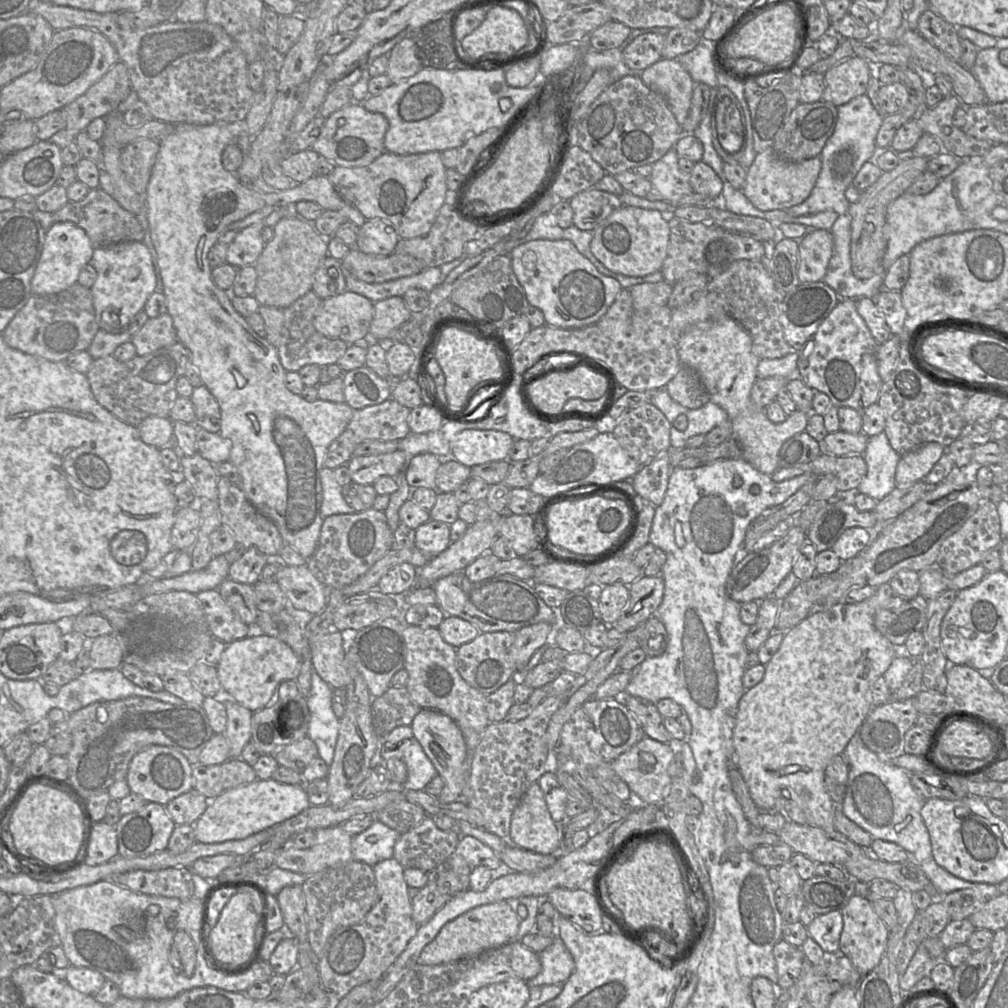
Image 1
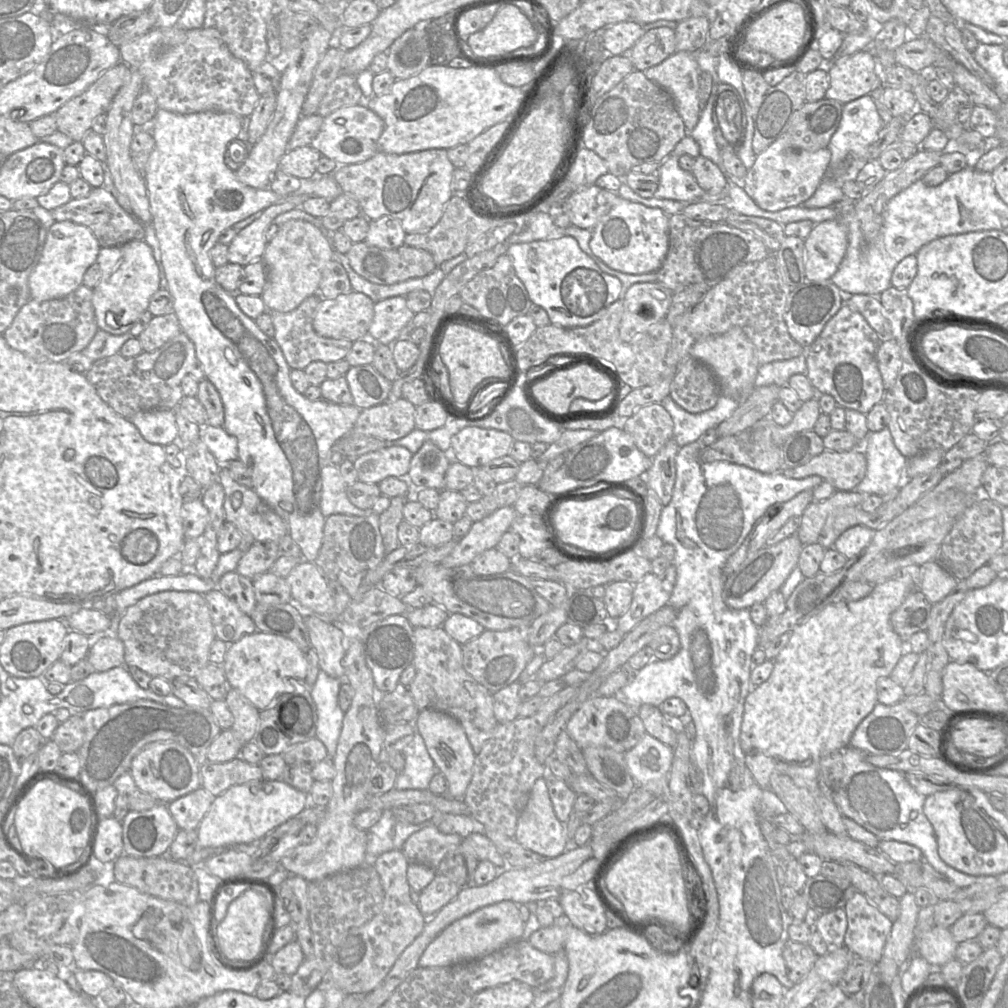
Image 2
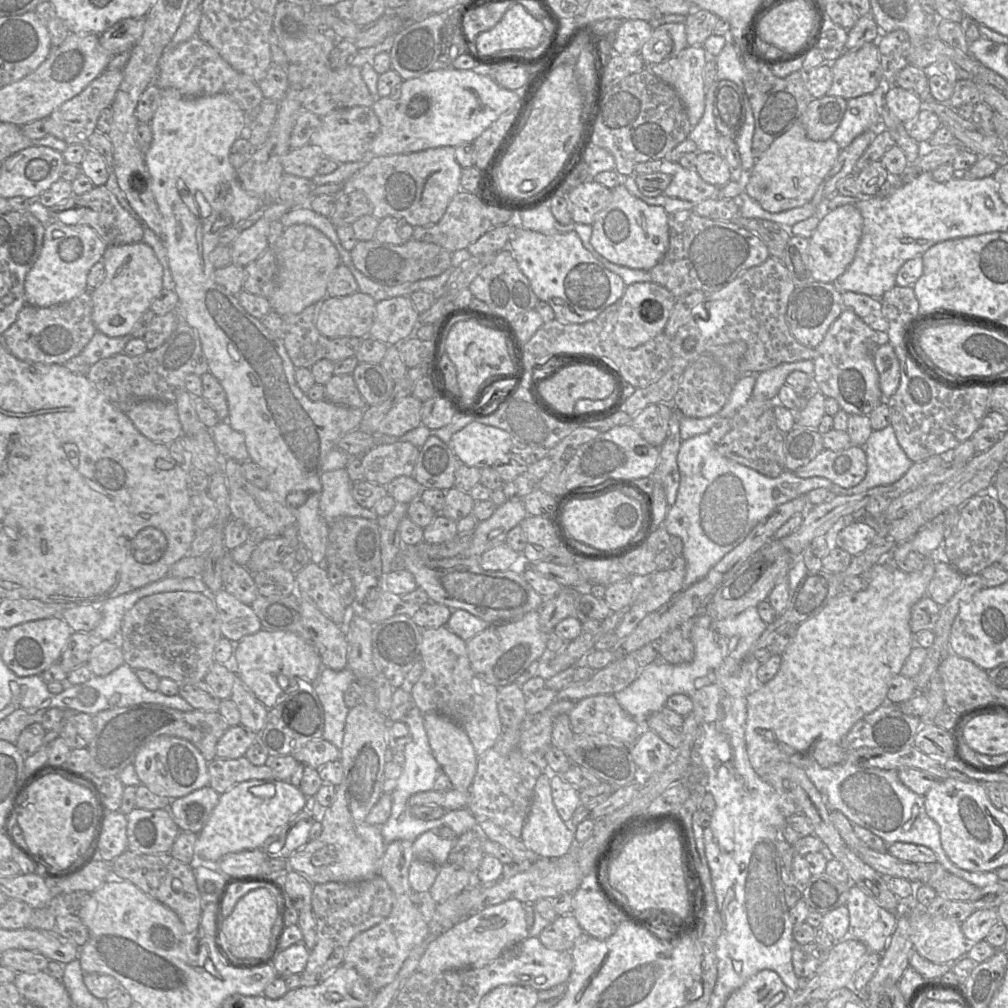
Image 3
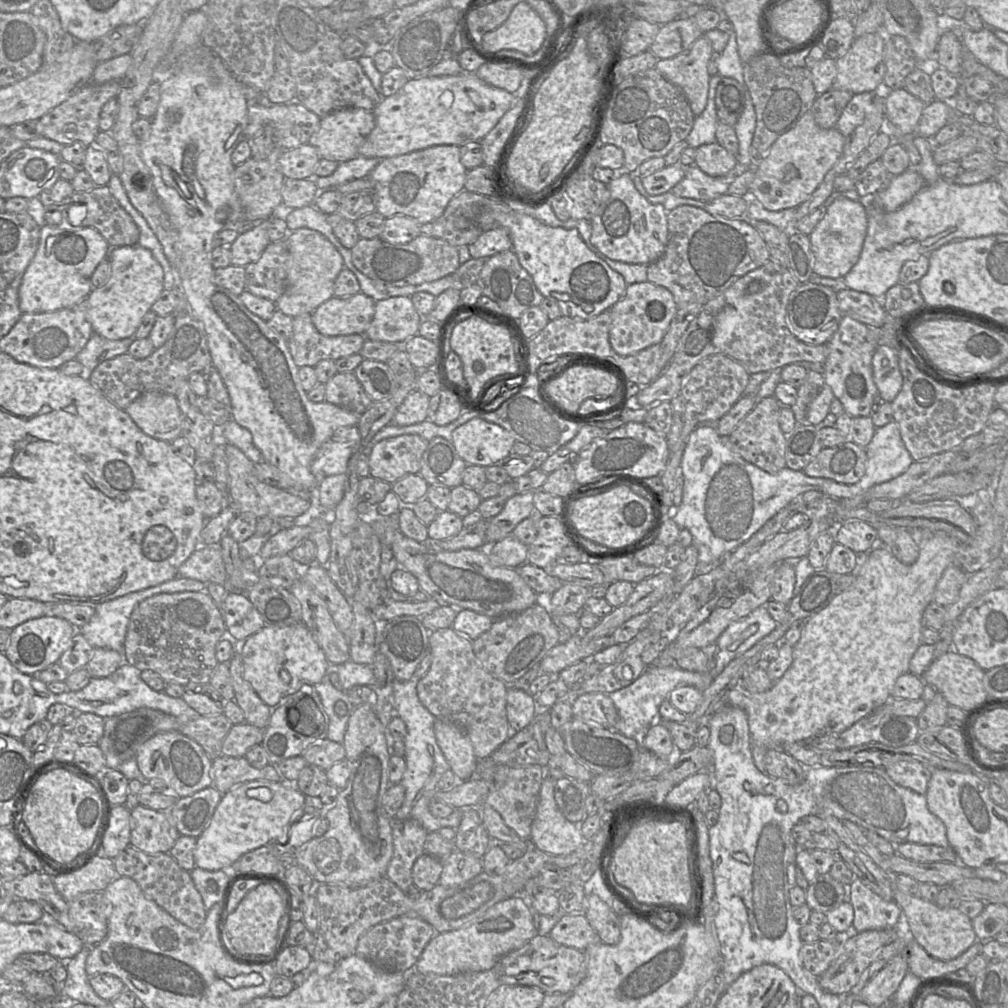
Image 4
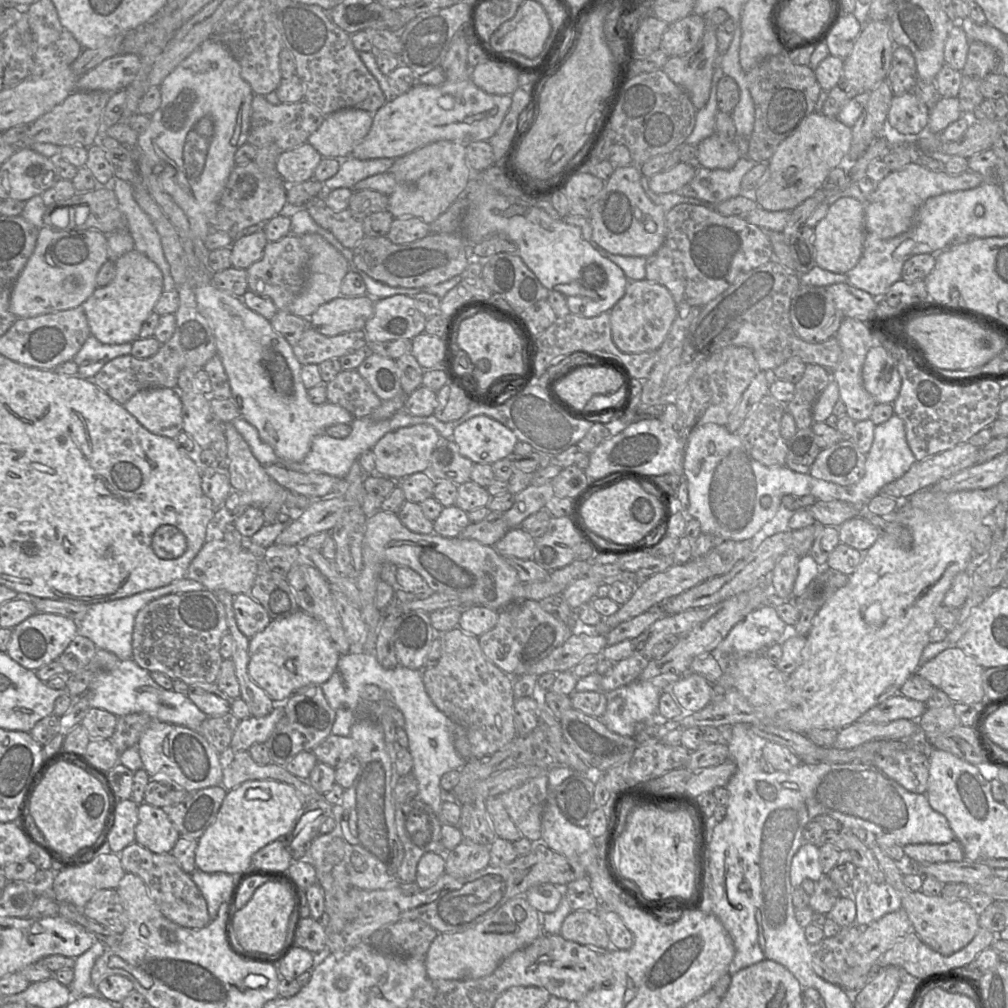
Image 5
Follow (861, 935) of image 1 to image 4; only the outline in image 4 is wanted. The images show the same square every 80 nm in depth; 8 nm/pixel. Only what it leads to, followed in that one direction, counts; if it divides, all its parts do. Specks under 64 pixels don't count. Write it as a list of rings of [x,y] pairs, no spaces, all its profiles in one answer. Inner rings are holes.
[[[855,877],[849,885],[849,902],[854,909],[851,932],[897,928],[902,922],[898,904],[882,899],[859,878]]]

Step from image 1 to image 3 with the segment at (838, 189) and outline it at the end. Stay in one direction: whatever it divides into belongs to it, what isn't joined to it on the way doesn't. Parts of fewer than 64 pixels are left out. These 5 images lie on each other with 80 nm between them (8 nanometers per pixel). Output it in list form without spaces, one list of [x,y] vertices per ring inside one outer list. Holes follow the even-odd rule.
[[[865,94],[848,99],[841,123],[832,135],[840,149],[847,147],[857,136],[867,130],[879,130],[881,116],[877,112],[877,97]]]

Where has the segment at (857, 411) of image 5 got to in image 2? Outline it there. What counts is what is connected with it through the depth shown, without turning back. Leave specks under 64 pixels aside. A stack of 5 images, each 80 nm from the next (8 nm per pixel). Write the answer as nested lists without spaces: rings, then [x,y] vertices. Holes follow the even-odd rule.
[[[844,303],[839,311],[829,319],[813,343],[805,349],[806,375],[818,394],[829,394],[838,406],[867,414],[874,405],[881,403],[885,389],[876,361],[876,352],[882,338],[853,307]]]

